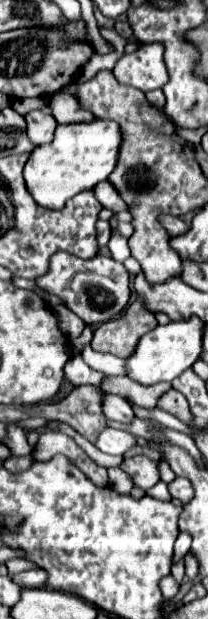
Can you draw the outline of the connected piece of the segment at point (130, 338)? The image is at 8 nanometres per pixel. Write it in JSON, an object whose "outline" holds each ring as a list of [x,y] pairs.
{"outline":[[[135,300],[123,316],[103,322],[95,328],[91,348],[127,360],[127,356],[133,356],[137,340],[141,340],[141,336],[155,326],[155,314],[145,312],[145,308],[141,308],[141,300]]]}

